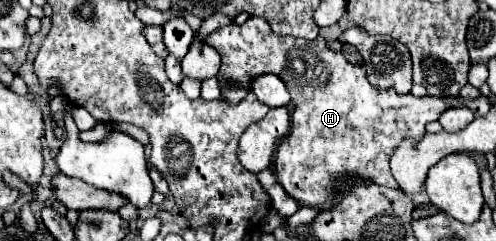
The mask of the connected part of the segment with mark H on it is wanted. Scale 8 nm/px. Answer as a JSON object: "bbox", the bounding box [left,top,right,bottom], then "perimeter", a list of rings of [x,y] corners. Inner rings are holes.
{"bbox":[206,17,462,209],"perimeter":[[[250,17],[242,25],[222,27],[206,37],[222,55],[220,85],[222,97],[228,103],[240,101],[250,93],[250,81],[264,73],[278,75],[292,97],[292,129],[276,151],[276,177],[280,185],[298,203],[322,209],[340,197],[340,189],[352,185],[356,177],[400,189],[390,173],[390,157],[398,143],[406,137],[420,141],[424,127],[436,121],[446,107],[462,105],[460,97],[414,97],[398,95],[394,91],[378,93],[370,87],[360,65],[352,65],[342,53],[326,47],[322,37],[314,41],[294,39],[290,35],[274,35],[270,25],[262,17]],[[226,79],[238,81],[238,87],[230,87]]]}

